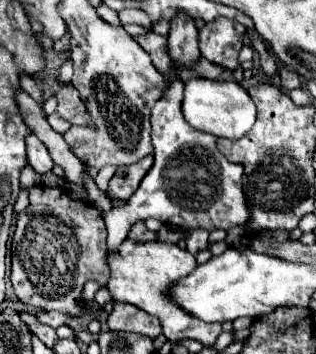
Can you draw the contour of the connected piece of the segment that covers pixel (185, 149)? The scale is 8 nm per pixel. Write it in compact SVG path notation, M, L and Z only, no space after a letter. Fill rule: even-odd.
M175 79L165 95L155 103L151 111L151 125L153 125L153 157L155 163L141 181L139 189L127 201L125 207L111 209L103 215L107 225L107 247L119 247L129 227L135 221L145 221L149 217L159 219L163 225L191 231L191 229L231 229L237 225L245 226L244 233L254 236L249 227L249 209L243 195L243 165L231 163L225 155L217 149L217 137L203 133L191 127L183 113L183 81ZM197 185L213 185L213 195L199 195Z

